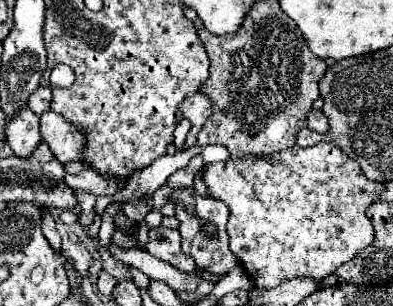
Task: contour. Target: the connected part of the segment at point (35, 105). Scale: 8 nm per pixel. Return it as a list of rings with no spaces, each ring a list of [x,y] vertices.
[[[40,85],[40,87],[30,95],[28,107],[30,107],[36,115],[40,115],[40,113],[44,113],[44,111],[50,107],[50,101],[52,101],[52,93],[50,93],[50,89]]]

